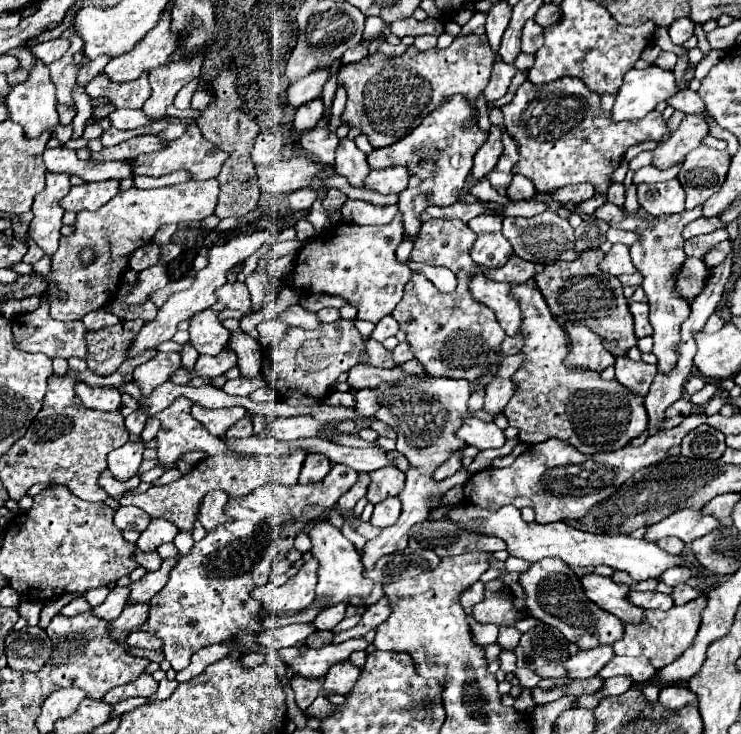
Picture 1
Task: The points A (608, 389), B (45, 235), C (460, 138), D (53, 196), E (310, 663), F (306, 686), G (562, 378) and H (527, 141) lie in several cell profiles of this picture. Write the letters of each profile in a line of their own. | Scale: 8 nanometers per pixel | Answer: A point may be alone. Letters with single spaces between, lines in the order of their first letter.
A G
B D
C
E
F
H

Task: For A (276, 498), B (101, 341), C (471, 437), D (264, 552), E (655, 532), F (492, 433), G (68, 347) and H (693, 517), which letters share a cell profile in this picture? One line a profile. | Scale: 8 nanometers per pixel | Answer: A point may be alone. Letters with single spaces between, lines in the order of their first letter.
A D
B
C F
E H
G

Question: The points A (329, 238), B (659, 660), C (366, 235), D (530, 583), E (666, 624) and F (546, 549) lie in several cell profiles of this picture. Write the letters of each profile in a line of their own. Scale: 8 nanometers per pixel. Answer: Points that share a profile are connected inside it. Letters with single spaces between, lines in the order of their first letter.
A C
B E
D
F

